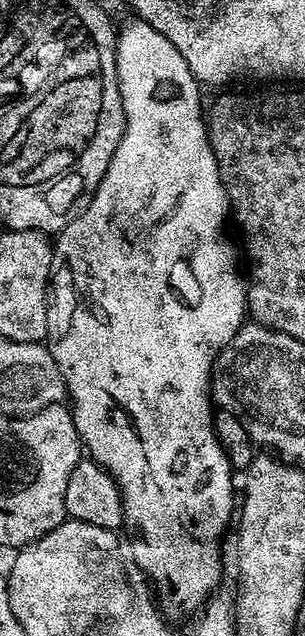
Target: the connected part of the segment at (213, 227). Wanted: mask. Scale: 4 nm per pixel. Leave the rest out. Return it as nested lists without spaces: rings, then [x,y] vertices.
[[[136,16],[136,17],[133,17],[133,18],[132,18],[132,19],[131,19],[131,20],[132,20],[132,21],[133,21],[133,22],[128,22],[128,23],[126,23],[126,24],[125,24],[125,26],[124,26],[124,27],[122,27],[122,28],[121,28],[121,27],[119,27],[119,30],[118,30],[118,33],[117,33],[117,35],[116,35],[116,78],[117,78],[117,79],[118,79],[118,88],[119,88],[119,89],[120,89],[120,95],[121,95],[121,96],[122,96],[122,108],[123,108],[123,109],[124,109],[124,135],[122,135],[122,137],[120,137],[120,143],[119,143],[119,144],[118,144],[118,148],[117,148],[117,149],[116,149],[116,151],[115,151],[115,152],[114,152],[114,156],[113,156],[113,157],[112,157],[112,159],[111,159],[111,160],[110,160],[110,164],[109,164],[109,165],[108,165],[108,167],[107,167],[107,168],[106,168],[106,172],[105,172],[105,173],[104,173],[104,174],[103,174],[103,175],[101,175],[101,177],[100,177],[100,181],[99,181],[99,182],[97,182],[97,183],[96,183],[96,185],[95,185],[95,187],[94,187],[94,189],[93,189],[93,190],[92,190],[92,191],[91,191],[91,194],[92,194],[92,193],[93,193],[93,194],[92,194],[92,199],[90,199],[90,200],[89,200],[89,202],[88,202],[88,207],[86,207],[86,208],[85,208],[85,210],[84,210],[84,211],[82,211],[82,212],[81,212],[81,214],[80,214],[80,215],[78,215],[78,216],[77,216],[77,218],[76,218],[76,219],[74,219],[74,218],[75,218],[75,217],[73,217],[73,218],[72,218],[72,219],[71,219],[71,220],[68,220],[68,221],[65,221],[65,223],[64,223],[64,225],[63,225],[63,227],[62,227],[62,229],[61,229],[61,230],[60,230],[60,231],[59,231],[59,233],[57,233],[57,234],[56,234],[56,235],[55,235],[55,238],[54,238],[54,249],[53,249],[53,251],[52,251],[52,268],[51,268],[51,271],[50,271],[50,297],[49,297],[49,300],[48,300],[48,337],[47,337],[47,339],[46,339],[46,345],[47,345],[47,347],[48,347],[48,351],[50,351],[50,352],[51,352],[51,354],[52,354],[52,359],[53,359],[53,360],[54,360],[54,364],[55,364],[55,365],[56,365],[56,367],[57,367],[57,368],[58,368],[58,372],[59,372],[59,373],[60,373],[60,375],[62,375],[62,377],[63,377],[63,378],[64,378],[64,388],[65,388],[65,391],[66,391],[66,394],[67,394],[67,397],[68,397],[68,398],[69,398],[69,399],[70,399],[70,409],[71,409],[71,411],[72,411],[72,419],[73,419],[73,420],[74,420],[74,424],[75,424],[75,425],[76,425],[76,431],[77,431],[77,432],[78,432],[78,436],[79,436],[79,437],[80,437],[80,440],[81,440],[81,443],[82,443],[82,446],[83,446],[83,449],[84,449],[84,450],[85,450],[85,451],[86,451],[86,454],[87,454],[87,457],[89,457],[89,458],[91,458],[91,459],[92,459],[92,461],[93,461],[93,462],[96,462],[96,463],[97,463],[97,464],[98,464],[98,465],[99,465],[99,466],[100,466],[100,467],[101,467],[101,468],[102,468],[102,469],[103,469],[103,470],[104,470],[104,471],[105,471],[105,472],[106,472],[106,473],[108,473],[108,474],[109,474],[109,476],[110,476],[110,477],[112,477],[112,478],[113,478],[113,480],[115,480],[115,481],[116,481],[116,486],[117,486],[117,488],[118,488],[118,489],[119,489],[119,490],[120,490],[120,499],[121,499],[121,500],[122,500],[122,508],[123,508],[123,509],[124,509],[124,521],[123,521],[123,523],[122,523],[122,526],[123,526],[123,529],[124,529],[124,530],[125,530],[125,531],[126,531],[126,530],[127,530],[127,529],[128,529],[128,542],[127,542],[127,538],[126,538],[126,546],[127,546],[127,549],[128,549],[128,546],[129,546],[129,548],[130,548],[130,549],[132,549],[132,558],[133,558],[133,559],[132,559],[132,558],[131,558],[131,561],[132,561],[132,562],[133,562],[133,563],[134,563],[134,566],[135,566],[135,562],[134,562],[134,561],[136,561],[136,566],[137,566],[137,568],[138,568],[138,569],[140,569],[140,570],[141,570],[141,572],[142,572],[142,573],[144,573],[144,574],[145,574],[145,576],[146,576],[146,577],[148,577],[148,578],[149,578],[149,580],[148,580],[148,579],[147,579],[147,581],[148,581],[148,582],[149,582],[149,583],[151,583],[151,585],[152,585],[152,586],[153,586],[153,587],[154,587],[154,594],[155,594],[155,597],[156,597],[156,598],[157,598],[157,599],[158,599],[158,606],[159,606],[159,609],[160,609],[160,610],[161,610],[161,611],[162,611],[162,614],[163,614],[163,617],[164,617],[164,618],[165,618],[165,619],[168,619],[168,620],[173,620],[173,619],[172,619],[172,618],[184,618],[184,617],[186,617],[186,616],[187,616],[187,614],[192,614],[192,613],[193,613],[193,614],[192,614],[192,615],[195,615],[195,614],[196,614],[196,613],[197,613],[197,611],[199,611],[199,610],[200,610],[200,609],[201,609],[201,607],[203,607],[203,605],[204,605],[204,603],[205,603],[205,602],[207,602],[207,601],[208,601],[208,599],[209,599],[209,598],[211,598],[211,597],[213,597],[213,594],[214,594],[214,591],[215,591],[215,590],[212,590],[212,589],[214,589],[214,588],[215,588],[215,586],[216,586],[216,585],[218,585],[218,584],[219,584],[219,582],[220,582],[220,541],[222,541],[222,540],[223,540],[223,538],[224,538],[224,533],[226,533],[226,532],[227,532],[227,530],[228,530],[228,521],[230,521],[230,520],[231,520],[231,518],[232,518],[232,521],[233,521],[233,518],[234,518],[234,502],[233,502],[233,506],[232,506],[232,474],[234,474],[234,468],[233,468],[233,466],[232,466],[232,465],[230,465],[230,464],[229,464],[229,462],[228,462],[228,458],[227,458],[227,456],[226,456],[226,455],[225,455],[225,454],[224,454],[224,449],[223,449],[223,448],[222,448],[222,444],[221,444],[221,443],[220,443],[220,441],[219,441],[219,440],[218,440],[218,436],[217,436],[217,435],[216,435],[216,431],[215,431],[215,429],[214,429],[214,403],[213,403],[213,401],[212,401],[212,399],[211,399],[211,397],[210,397],[210,383],[211,383],[211,381],[212,381],[212,366],[213,366],[213,364],[215,364],[215,362],[216,362],[216,357],[217,357],[217,356],[219,356],[219,354],[221,354],[221,353],[222,353],[222,351],[224,351],[224,349],[225,349],[225,348],[226,348],[226,344],[230,344],[230,340],[234,340],[234,336],[235,336],[235,335],[236,335],[236,333],[238,333],[238,331],[240,331],[240,328],[241,328],[241,326],[243,326],[243,325],[244,325],[244,323],[245,323],[245,321],[246,321],[246,282],[245,282],[245,279],[244,279],[244,278],[243,278],[243,277],[242,277],[242,270],[241,270],[241,267],[240,267],[240,270],[239,270],[239,268],[238,268],[238,267],[236,267],[236,254],[235,254],[235,252],[234,252],[234,251],[232,251],[232,246],[231,246],[231,244],[230,244],[230,243],[228,243],[228,238],[227,238],[227,236],[226,236],[226,235],[224,235],[224,221],[225,221],[225,222],[226,222],[226,223],[227,223],[227,222],[228,222],[228,221],[229,221],[229,218],[230,218],[230,207],[229,207],[229,205],[228,205],[228,197],[227,197],[227,196],[226,196],[226,188],[225,188],[225,187],[224,187],[224,185],[223,185],[223,184],[222,184],[222,180],[221,180],[221,179],[220,179],[220,173],[219,173],[219,172],[218,172],[218,164],[217,164],[217,163],[216,163],[216,157],[215,157],[215,156],[214,156],[214,152],[213,152],[213,151],[212,151],[212,145],[211,145],[211,144],[210,144],[210,140],[209,140],[209,139],[208,139],[208,128],[207,128],[207,125],[206,125],[206,114],[205,114],[205,111],[204,111],[204,110],[203,110],[203,109],[202,109],[202,106],[201,106],[201,110],[200,110],[200,90],[202,90],[202,86],[201,86],[201,83],[199,83],[199,82],[197,82],[197,80],[196,80],[196,78],[195,78],[195,77],[194,77],[194,75],[192,75],[192,73],[191,73],[191,72],[190,72],[190,68],[189,68],[189,67],[188,67],[188,65],[187,65],[187,64],[186,64],[186,60],[182,60],[182,52],[178,52],[178,48],[174,48],[174,44],[170,44],[170,40],[166,40],[166,36],[162,36],[162,32],[158,32],[158,31],[157,31],[157,30],[156,30],[156,29],[155,29],[155,28],[154,28],[154,27],[152,27],[152,25],[150,25],[150,23],[149,23],[149,22],[146,22],[146,21],[144,21],[144,19],[143,19],[143,18],[141,18],[141,17],[139,17],[139,16]]]

